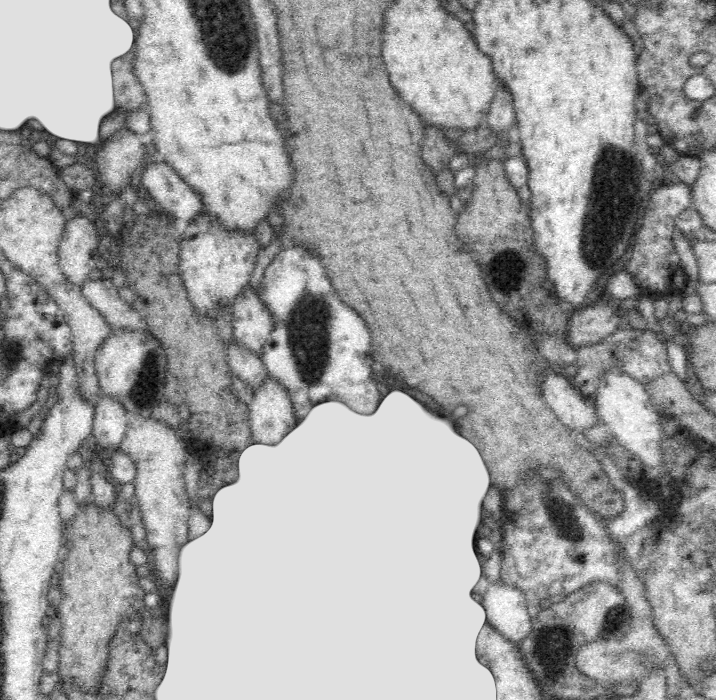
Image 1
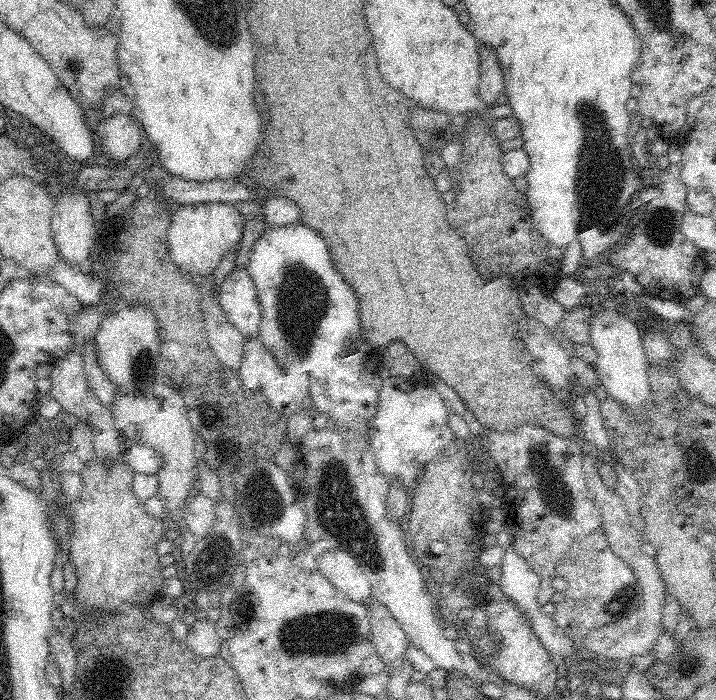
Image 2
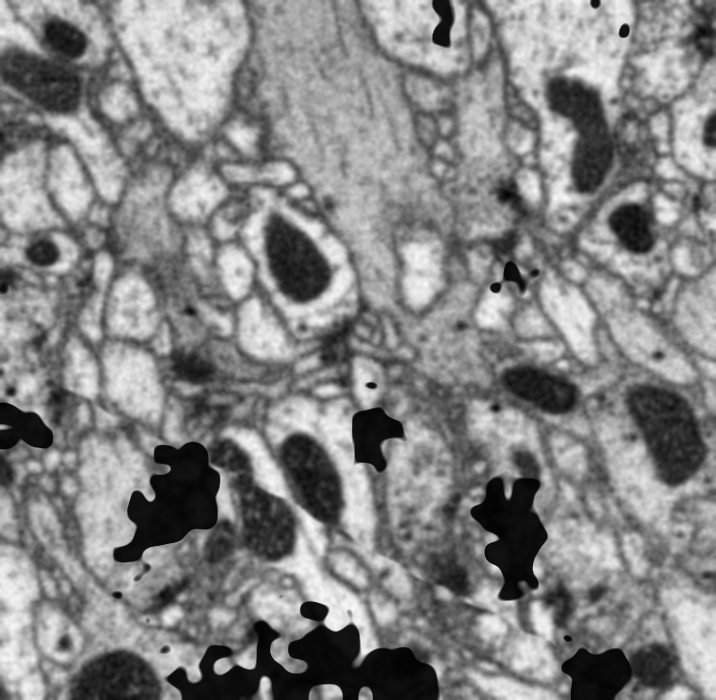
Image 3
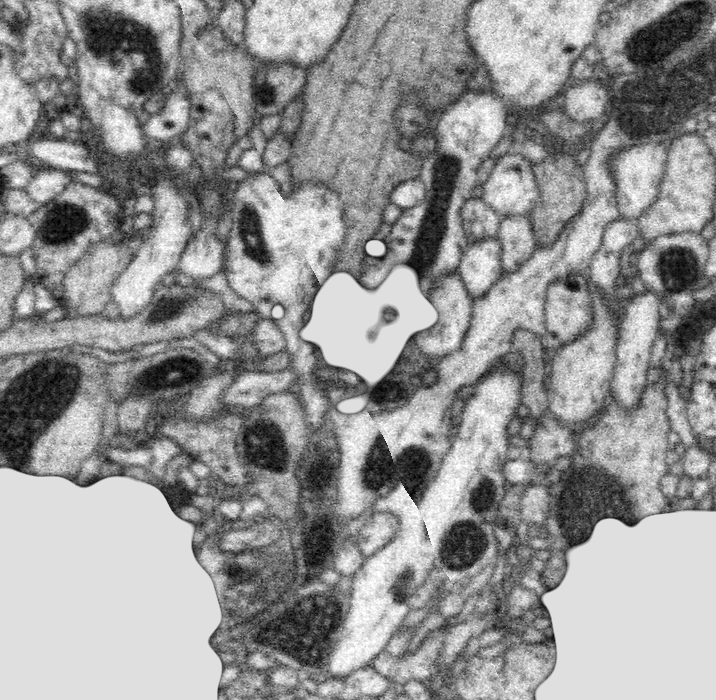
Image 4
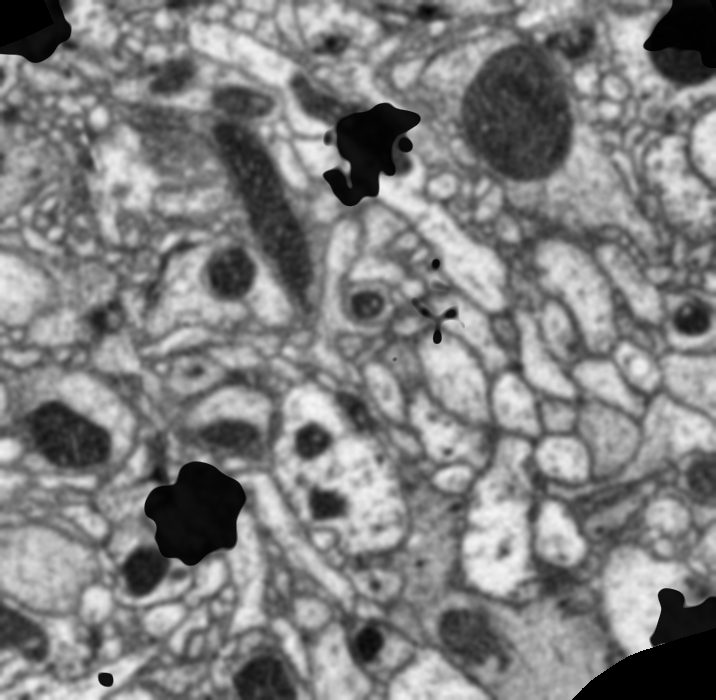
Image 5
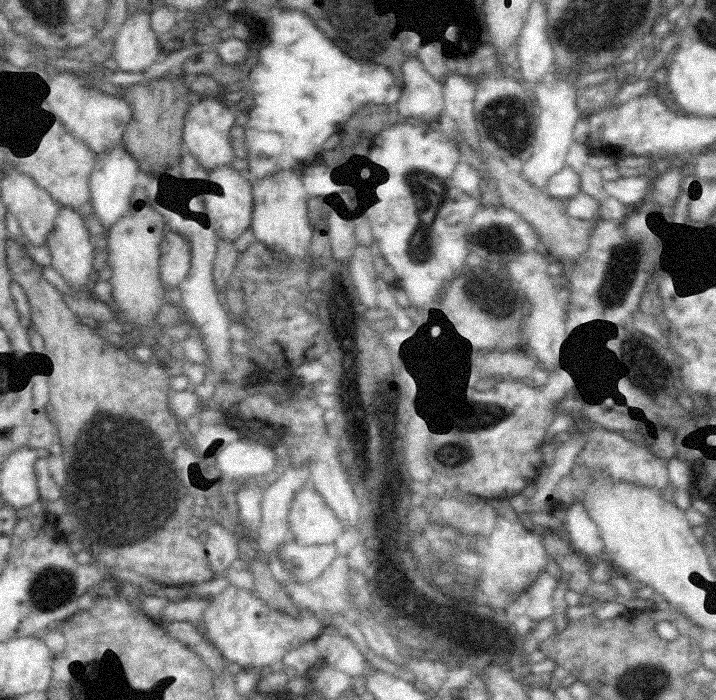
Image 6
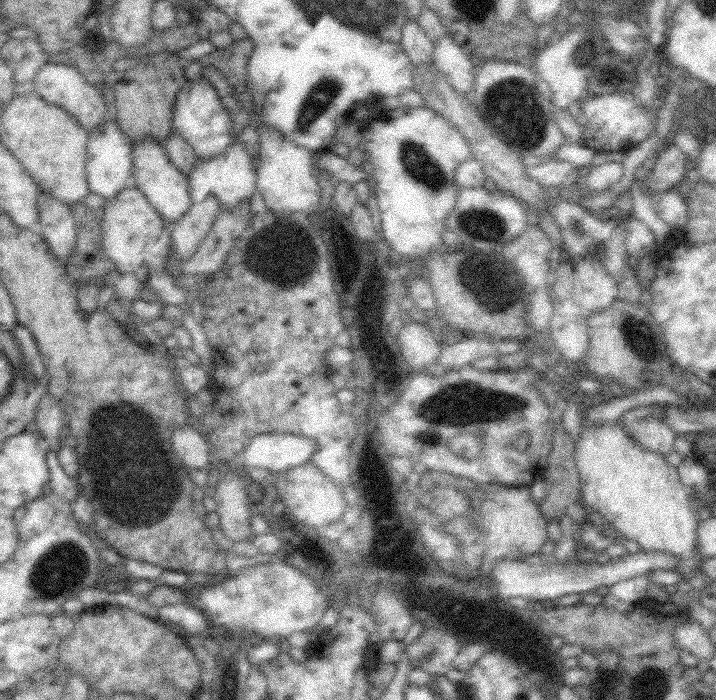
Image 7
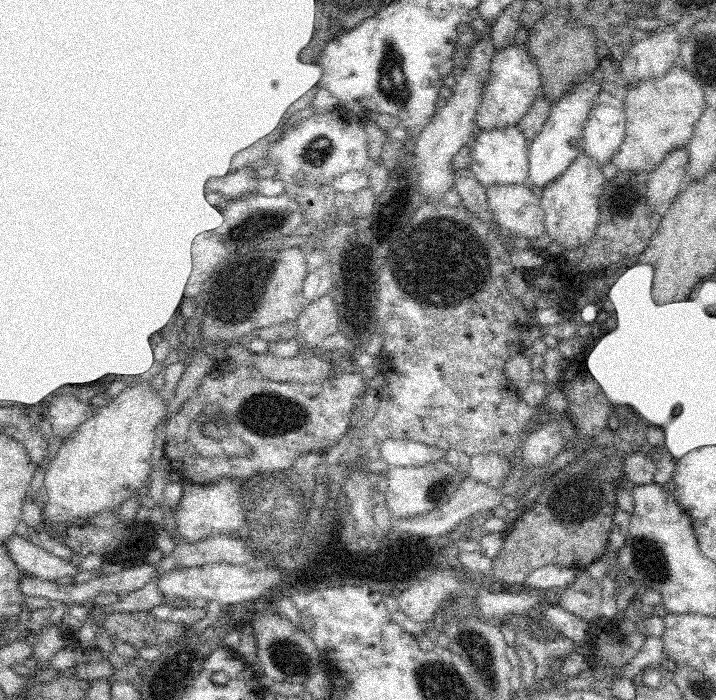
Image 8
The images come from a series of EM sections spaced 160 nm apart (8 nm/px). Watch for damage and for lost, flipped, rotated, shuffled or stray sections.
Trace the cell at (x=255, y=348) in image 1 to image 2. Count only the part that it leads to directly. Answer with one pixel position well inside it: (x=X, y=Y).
(x=237, y=296)

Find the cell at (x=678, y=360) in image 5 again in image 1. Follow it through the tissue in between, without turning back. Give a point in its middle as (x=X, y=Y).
(x=28, y=228)

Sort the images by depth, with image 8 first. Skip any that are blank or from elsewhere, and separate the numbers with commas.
8, 7, 6, 5, 4, 3, 2, 1

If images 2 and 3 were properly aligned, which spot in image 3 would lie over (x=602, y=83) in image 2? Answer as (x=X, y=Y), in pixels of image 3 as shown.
(x=598, y=71)

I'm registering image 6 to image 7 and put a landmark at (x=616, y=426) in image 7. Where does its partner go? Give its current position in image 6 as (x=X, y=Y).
(x=609, y=435)

